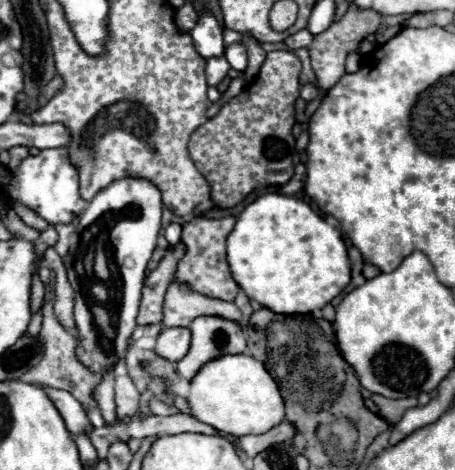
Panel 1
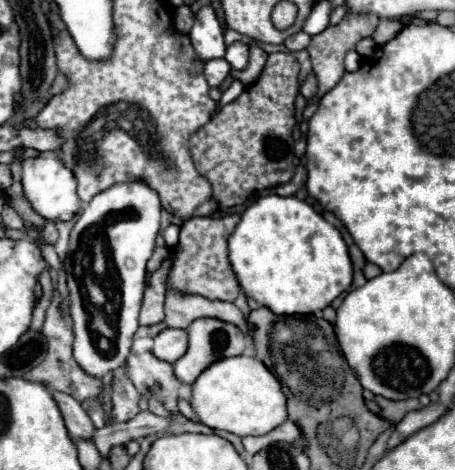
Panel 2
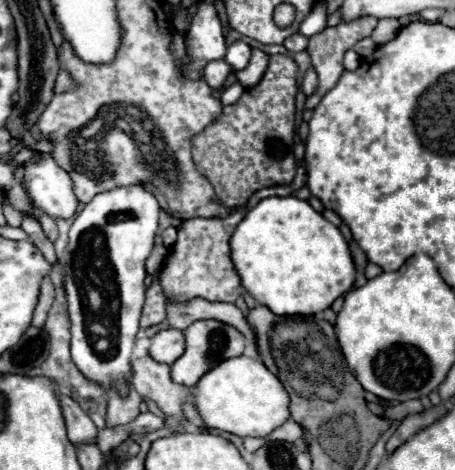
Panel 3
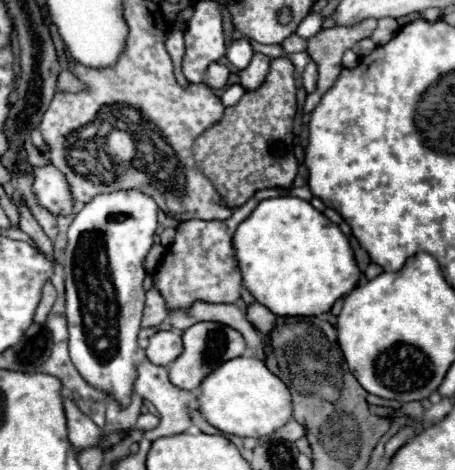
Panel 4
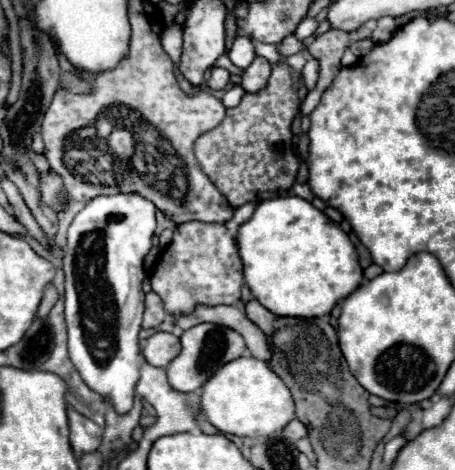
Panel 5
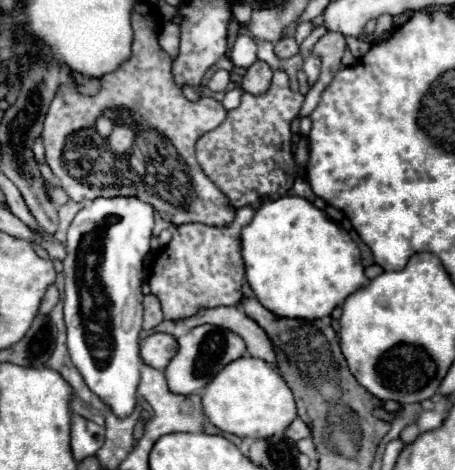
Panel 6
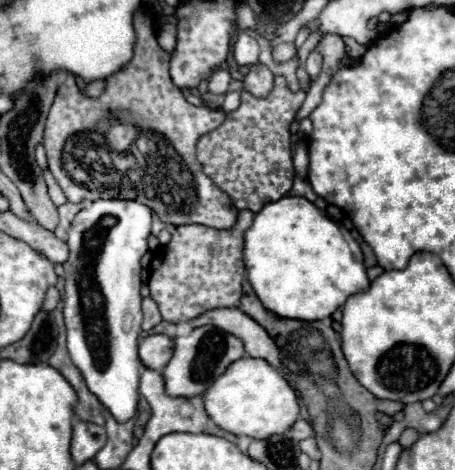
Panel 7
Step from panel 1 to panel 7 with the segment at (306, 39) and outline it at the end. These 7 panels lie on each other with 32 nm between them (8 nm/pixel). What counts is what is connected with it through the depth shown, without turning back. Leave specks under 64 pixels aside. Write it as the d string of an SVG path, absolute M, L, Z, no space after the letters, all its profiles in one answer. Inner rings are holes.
M280 44L280 46L274 46L274 50L272 50L272 58L276 64L284 64L294 56L296 56L294 44Z

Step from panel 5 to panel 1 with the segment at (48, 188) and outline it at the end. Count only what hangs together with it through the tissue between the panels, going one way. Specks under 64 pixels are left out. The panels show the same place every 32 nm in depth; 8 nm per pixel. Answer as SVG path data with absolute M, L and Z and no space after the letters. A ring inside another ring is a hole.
M66 148L40 150L36 156L28 156L22 160L20 170L8 176L10 182L4 186L4 196L10 200L18 200L32 208L38 216L42 216L48 224L68 224L72 222L86 206L86 202L78 194L78 176L76 168L68 164Z

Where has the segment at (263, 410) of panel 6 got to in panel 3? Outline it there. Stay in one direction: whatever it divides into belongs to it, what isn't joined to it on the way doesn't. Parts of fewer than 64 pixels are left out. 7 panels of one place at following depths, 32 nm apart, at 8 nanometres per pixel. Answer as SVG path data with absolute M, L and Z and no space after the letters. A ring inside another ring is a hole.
M238 356L224 360L200 378L196 392L196 410L200 412L206 426L236 434L240 438L254 436L264 438L276 428L280 428L290 418L290 396L284 384L264 366L260 358Z

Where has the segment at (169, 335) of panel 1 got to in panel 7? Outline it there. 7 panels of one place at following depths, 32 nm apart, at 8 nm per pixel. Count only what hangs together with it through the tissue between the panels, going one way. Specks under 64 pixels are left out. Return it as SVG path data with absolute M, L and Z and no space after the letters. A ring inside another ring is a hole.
M162 334L146 336L138 344L138 356L146 368L160 372L164 364L168 364L168 360L172 358L172 340Z

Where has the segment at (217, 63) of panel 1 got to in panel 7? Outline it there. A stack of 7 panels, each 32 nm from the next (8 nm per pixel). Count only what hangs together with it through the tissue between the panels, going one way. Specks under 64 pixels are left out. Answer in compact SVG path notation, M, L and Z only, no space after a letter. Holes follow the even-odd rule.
M216 70L208 80L208 88L210 88L212 94L226 94L228 92L228 84L230 84L228 70Z

